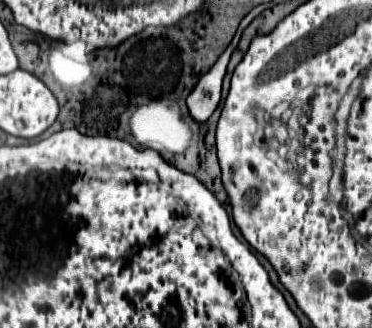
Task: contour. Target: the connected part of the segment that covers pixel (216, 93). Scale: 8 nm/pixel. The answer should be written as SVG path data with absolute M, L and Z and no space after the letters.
M231 42L231 46L219 56L219 62L215 68L211 68L193 88L193 92L187 96L187 106L189 112L193 116L193 120L197 122L207 122L207 118L215 112L215 108L219 106L221 100L221 80L225 76L225 68L227 68L227 58L231 56L231 52L235 50L235 42Z

